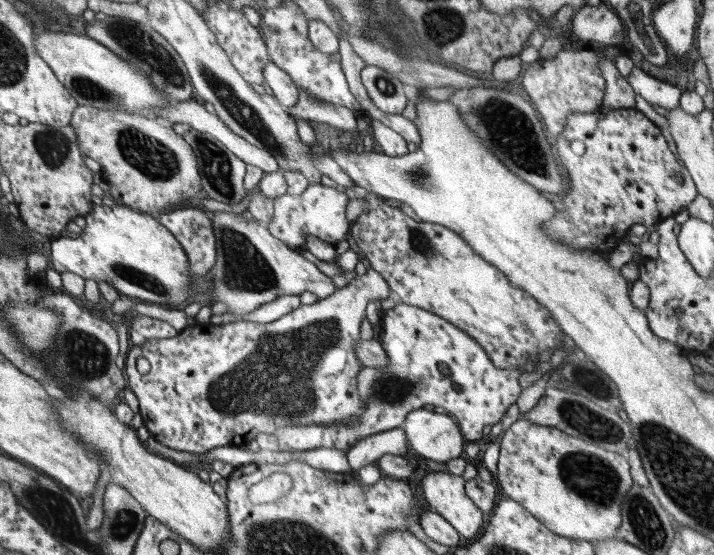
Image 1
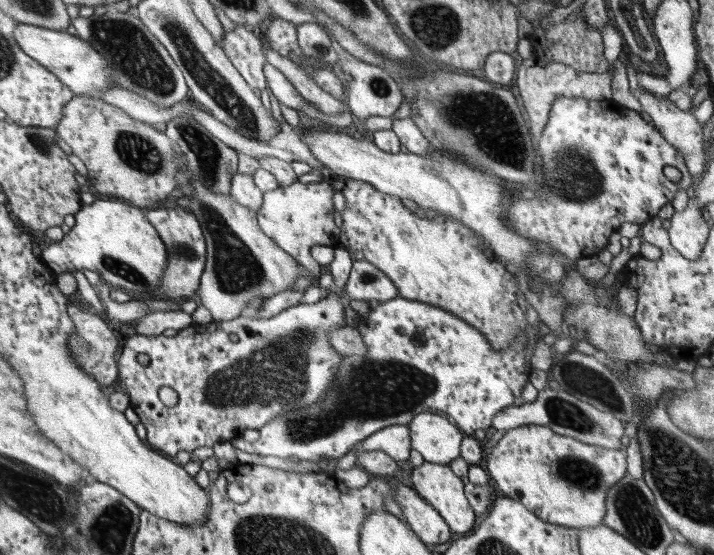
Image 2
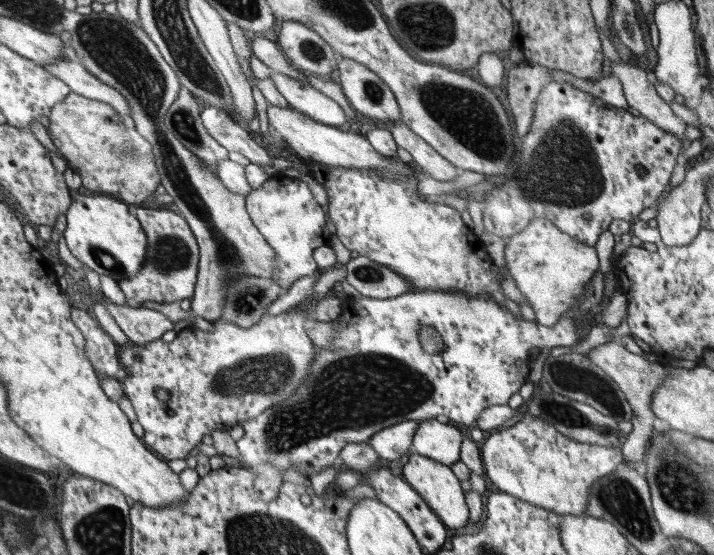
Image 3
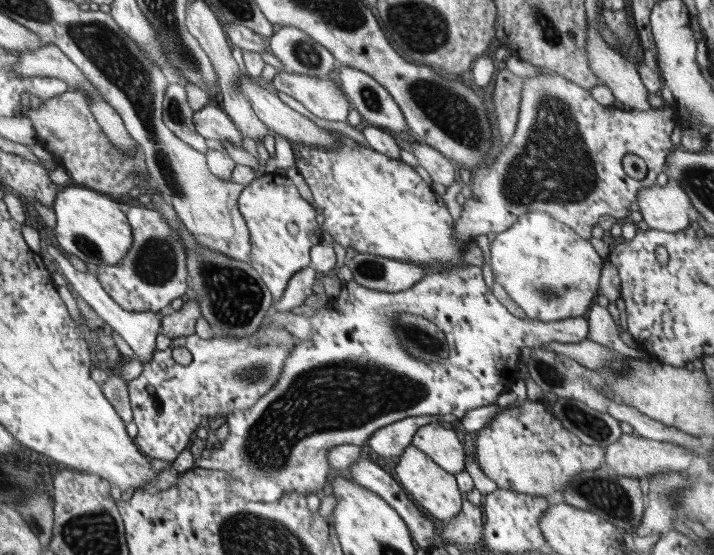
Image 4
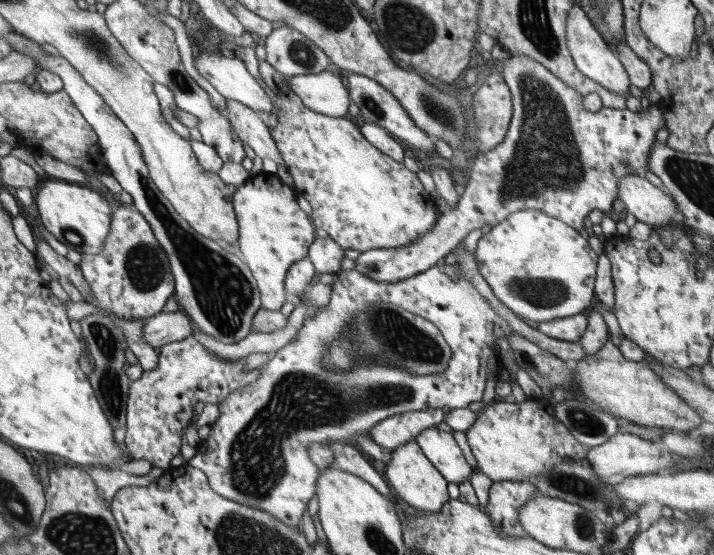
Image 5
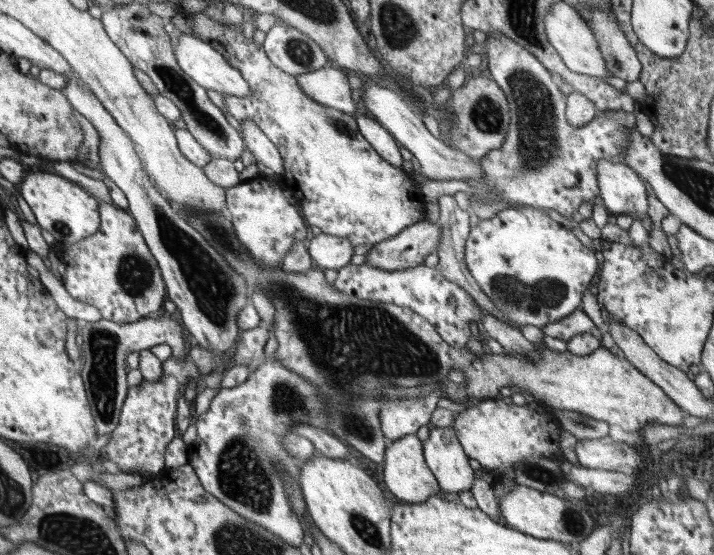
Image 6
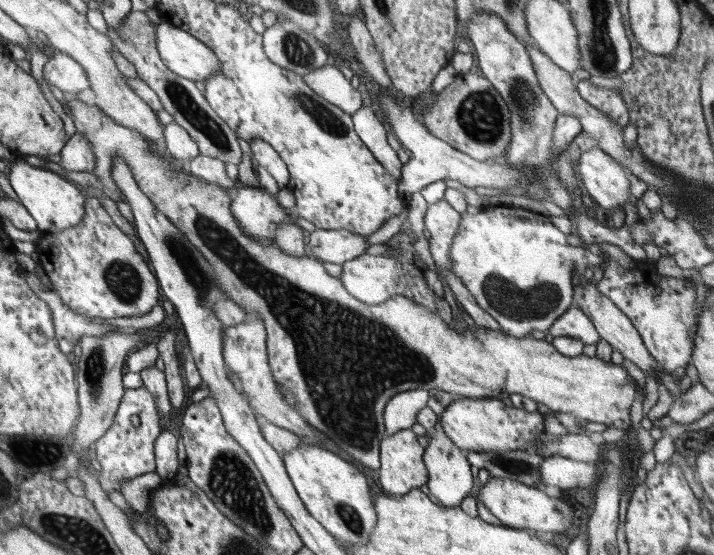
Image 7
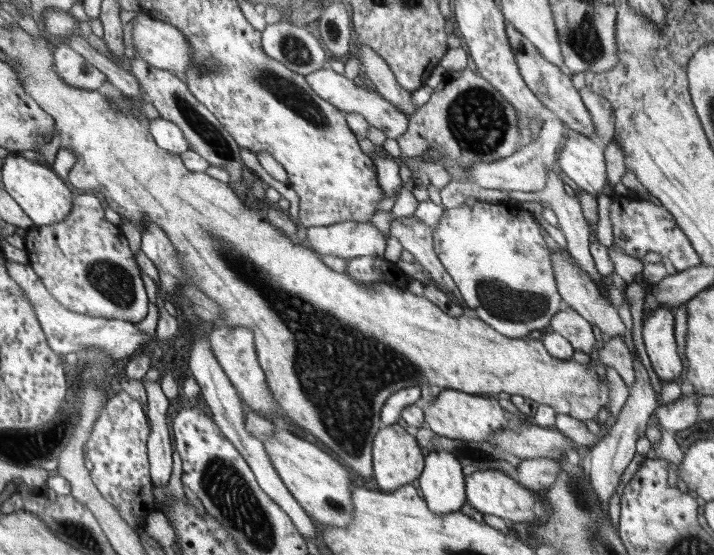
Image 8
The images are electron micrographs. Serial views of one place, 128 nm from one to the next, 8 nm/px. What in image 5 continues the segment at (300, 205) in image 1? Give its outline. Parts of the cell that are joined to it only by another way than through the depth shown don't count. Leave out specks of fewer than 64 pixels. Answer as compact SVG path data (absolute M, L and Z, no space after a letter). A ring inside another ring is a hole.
M260 172L250 177L233 195L233 208L236 210L237 221L240 225L239 244L236 252L249 265L257 280L261 291L262 308L271 311L280 311L286 301L285 276L289 266L296 260L302 260L309 253L309 246L316 238L311 218L300 209L296 202L296 191L285 185L276 174Z

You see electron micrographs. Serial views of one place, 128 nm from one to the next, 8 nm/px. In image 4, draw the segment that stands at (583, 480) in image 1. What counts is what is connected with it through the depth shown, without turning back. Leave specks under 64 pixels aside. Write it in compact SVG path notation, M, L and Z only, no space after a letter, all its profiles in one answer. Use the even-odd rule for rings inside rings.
M522 401L502 408L492 423L477 432L474 456L480 469L499 488L532 496L563 494L569 482L584 471L598 470L604 465L606 450L584 444L550 412L545 401Z

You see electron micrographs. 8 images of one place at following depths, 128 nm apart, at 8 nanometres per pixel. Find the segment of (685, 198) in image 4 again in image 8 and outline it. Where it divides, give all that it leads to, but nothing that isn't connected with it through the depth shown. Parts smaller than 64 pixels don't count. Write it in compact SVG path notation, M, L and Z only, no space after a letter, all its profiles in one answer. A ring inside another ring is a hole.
M567 136L563 150L559 152L558 164L581 191L597 197L609 191L604 150L605 147L598 146L591 137Z

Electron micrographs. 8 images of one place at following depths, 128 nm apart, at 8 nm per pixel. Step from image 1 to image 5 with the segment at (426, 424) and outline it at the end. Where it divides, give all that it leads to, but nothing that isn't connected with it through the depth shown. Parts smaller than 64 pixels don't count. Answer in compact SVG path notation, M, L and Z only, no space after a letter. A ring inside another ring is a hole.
M435 426L420 432L415 440L447 481L458 485L469 480L472 468L464 460L464 454L452 438L452 434L443 432Z

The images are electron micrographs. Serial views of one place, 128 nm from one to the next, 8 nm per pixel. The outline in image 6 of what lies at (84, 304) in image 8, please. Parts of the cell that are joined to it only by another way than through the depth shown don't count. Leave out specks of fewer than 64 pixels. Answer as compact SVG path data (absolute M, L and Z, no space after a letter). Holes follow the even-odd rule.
M113 203L101 204L101 226L96 234L76 244L60 243L52 249L59 252L60 260L65 264L65 276L62 282L66 290L80 302L95 306L104 319L115 323L133 323L148 316L163 312L164 296L168 294L161 267L153 252L146 244L145 236L137 227L134 217Z

